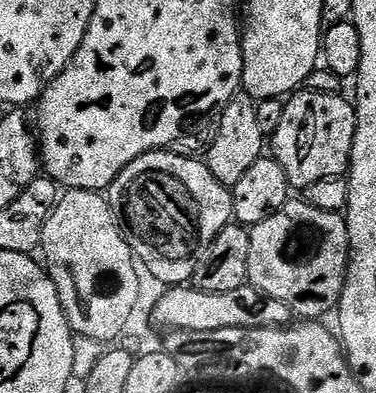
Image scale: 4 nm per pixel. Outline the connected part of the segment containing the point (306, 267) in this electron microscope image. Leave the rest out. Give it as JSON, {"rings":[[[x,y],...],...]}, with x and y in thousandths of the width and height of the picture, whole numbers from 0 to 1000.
{"rings":[[[814,506],[785,509],[766,509],[763,522],[715,547],[705,567],[665,575],[657,715],[705,751],[747,761],[747,771],[766,776],[787,809],[859,812],[878,786],[883,794],[899,779],[923,707],[923,672],[934,667],[923,555],[910,539],[859,537]]]}

